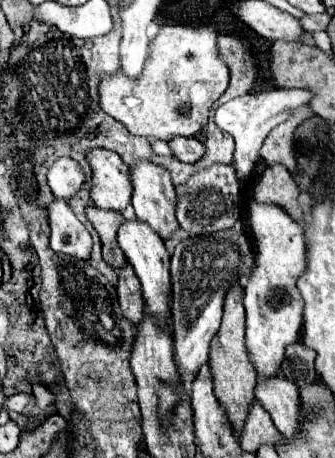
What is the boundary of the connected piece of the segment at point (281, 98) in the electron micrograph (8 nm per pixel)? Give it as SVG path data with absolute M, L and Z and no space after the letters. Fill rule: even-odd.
M274 88L274 90L264 90L264 92L250 92L238 98L228 100L226 104L222 104L216 112L214 112L214 122L218 128L226 130L228 134L234 136L236 142L236 152L234 152L234 168L240 180L250 178L252 168L258 160L258 150L264 142L264 138L268 136L268 132L278 126L280 122L284 122L294 108L308 104L310 100L310 92L308 90L294 90L294 88Z

